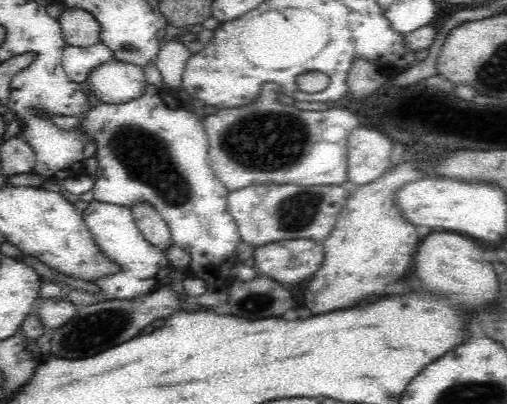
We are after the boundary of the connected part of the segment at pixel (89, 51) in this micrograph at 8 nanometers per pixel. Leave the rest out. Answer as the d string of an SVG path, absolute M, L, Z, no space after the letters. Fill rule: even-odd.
M98 40L96 44L86 48L66 45L61 54L61 61L65 73L73 82L81 83L88 78L88 74L113 58L112 51Z

